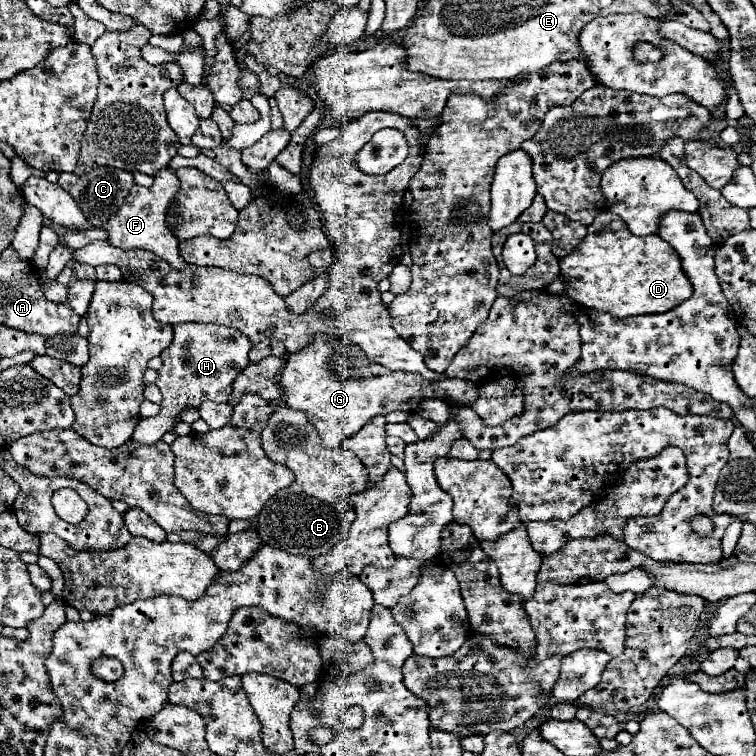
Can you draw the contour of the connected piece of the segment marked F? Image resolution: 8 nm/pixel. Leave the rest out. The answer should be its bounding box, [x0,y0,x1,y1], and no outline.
[103,168,187,270]

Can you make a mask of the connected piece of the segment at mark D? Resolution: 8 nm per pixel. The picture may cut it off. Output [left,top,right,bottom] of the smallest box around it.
[559,210,693,318]

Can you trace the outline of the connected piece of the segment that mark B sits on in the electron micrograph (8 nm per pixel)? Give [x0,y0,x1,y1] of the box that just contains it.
[257,406,369,558]

